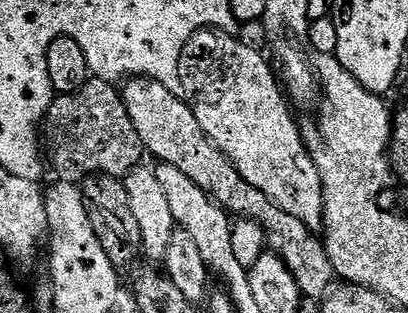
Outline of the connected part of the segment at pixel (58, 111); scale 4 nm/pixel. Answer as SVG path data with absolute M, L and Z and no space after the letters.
M90 78L80 89L63 95L55 94L46 111L44 120L44 151L48 163L55 167L62 177L85 177L87 175L112 175L124 177L133 167L143 162L144 148L132 125L132 117L128 117L128 109L122 100L121 90L111 80Z

